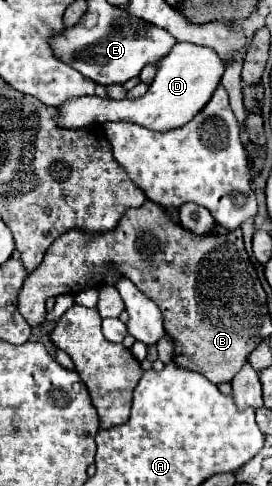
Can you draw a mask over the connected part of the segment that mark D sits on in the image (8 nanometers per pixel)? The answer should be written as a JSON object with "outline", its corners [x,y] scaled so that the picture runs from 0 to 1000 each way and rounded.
{"outline":[[[643,88],[614,117],[585,130],[577,154],[548,175],[548,187],[518,204],[379,204],[357,195],[335,200],[261,200],[239,216],[210,220],[210,257],[232,265],[305,265],[342,253],[393,253],[393,249],[482,249],[526,257],[563,270],[614,270],[680,257],[724,224],[739,224],[783,187],[798,183],[827,130],[820,121],[768,97],[732,97],[710,88]]]}

